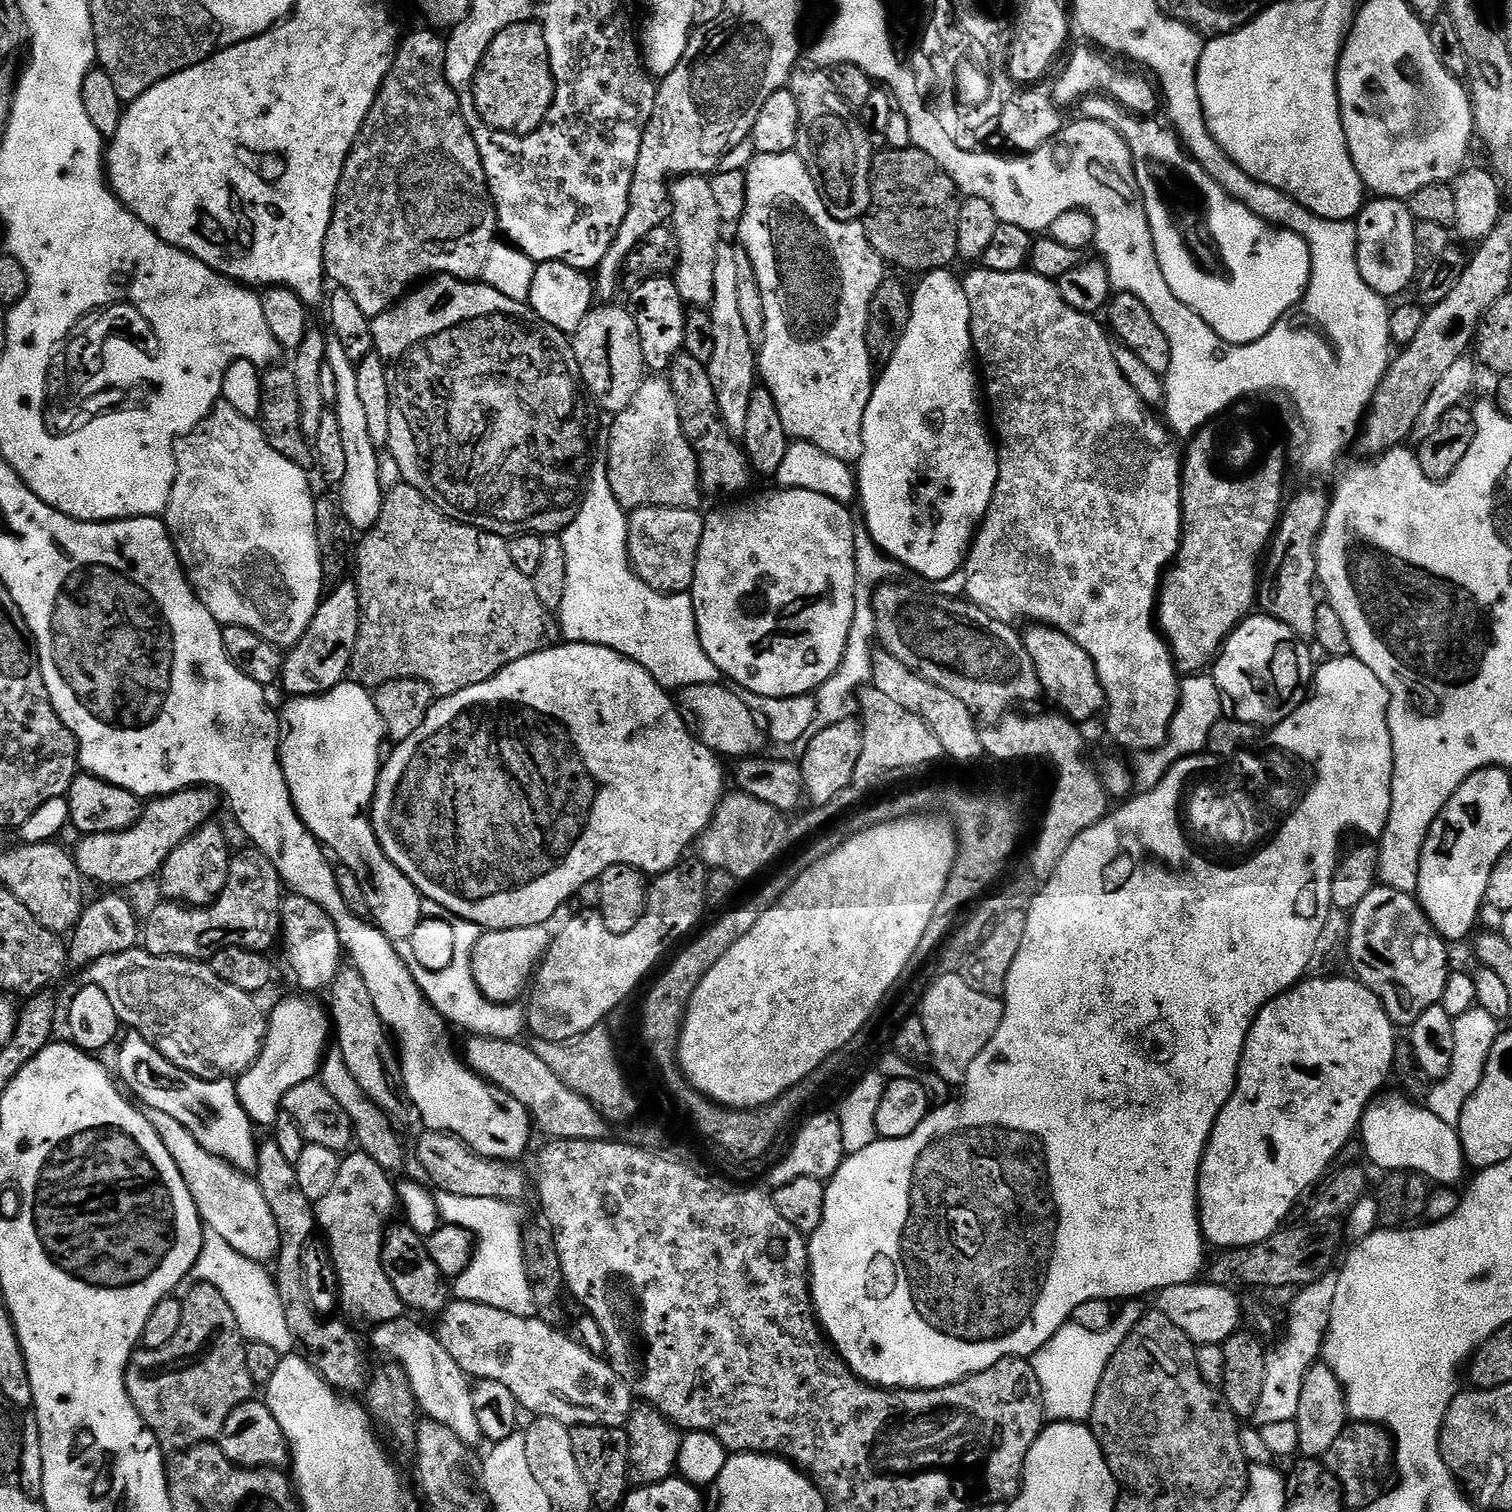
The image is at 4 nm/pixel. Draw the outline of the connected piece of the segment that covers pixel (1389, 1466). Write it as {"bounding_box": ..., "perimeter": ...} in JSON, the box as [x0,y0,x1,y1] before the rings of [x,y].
{"bounding_box":[1322,1422,1396,1510],"perimeter":[[[1363,1422],[1349,1423],[1334,1446],[1322,1458],[1322,1463],[1330,1474],[1340,1483],[1340,1495],[1344,1501],[1345,1509],[1362,1510],[1379,1500],[1385,1492],[1389,1491],[1388,1479],[1393,1479],[1396,1450],[1392,1437],[1379,1424],[1366,1424]]]}

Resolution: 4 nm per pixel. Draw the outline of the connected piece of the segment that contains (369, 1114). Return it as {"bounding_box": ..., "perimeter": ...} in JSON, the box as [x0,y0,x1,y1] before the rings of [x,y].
{"bounding_box":[318,1050,404,1174],"perimeter":[[[332,1050],[325,1055],[324,1062],[320,1066],[318,1079],[326,1090],[330,1090],[330,1095],[338,1101],[338,1106],[346,1110],[346,1114],[352,1123],[355,1143],[359,1151],[370,1154],[378,1166],[382,1166],[390,1174],[395,1173],[395,1168],[400,1168],[404,1164],[404,1148],[400,1145],[397,1129],[392,1127],[391,1122],[386,1118],[386,1114],[380,1107],[371,1100],[358,1086],[354,1079],[354,1074],[350,1074],[350,1069],[346,1066],[346,1058],[342,1058],[339,1050]]]}

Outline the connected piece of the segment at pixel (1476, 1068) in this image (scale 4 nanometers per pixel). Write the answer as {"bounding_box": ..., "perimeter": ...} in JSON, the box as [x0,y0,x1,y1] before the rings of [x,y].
{"bounding_box":[1426,1006,1501,1126],"perimeter":[[[1478,1006],[1466,1014],[1455,1017],[1454,1062],[1450,1066],[1450,1074],[1446,1074],[1444,1080],[1433,1083],[1432,1092],[1426,1101],[1426,1107],[1434,1114],[1434,1118],[1440,1118],[1442,1122],[1453,1126],[1459,1125],[1466,1102],[1482,1082],[1486,1062],[1490,1058],[1490,1050],[1501,1031],[1498,1021]]]}

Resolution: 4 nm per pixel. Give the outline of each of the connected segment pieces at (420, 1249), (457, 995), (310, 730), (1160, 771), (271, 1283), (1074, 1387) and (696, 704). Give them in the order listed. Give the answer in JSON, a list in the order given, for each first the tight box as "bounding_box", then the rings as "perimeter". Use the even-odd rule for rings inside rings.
[{"bounding_box":[382,1222,450,1317],"perimeter":[[[396,1222],[384,1233],[382,1246],[382,1266],[386,1270],[386,1278],[398,1290],[398,1298],[402,1298],[405,1309],[421,1312],[424,1316],[439,1317],[450,1303],[450,1288],[446,1278],[440,1273],[440,1267],[430,1258],[430,1250],[425,1237],[420,1236],[404,1222]]]},{"bounding_box":[413,922,526,1040],"perimeter":[[[467,922],[460,932],[454,932],[454,957],[452,964],[443,971],[432,972],[415,967],[413,976],[420,987],[425,1000],[449,1025],[456,1025],[469,1035],[498,1038],[499,1040],[516,1040],[526,1028],[526,1016],[521,1007],[517,1005],[501,1005],[486,1000],[478,988],[473,971],[471,958],[473,950],[479,942],[482,930],[476,924]],[[520,1008],[520,1009],[518,1009]]]},{"bounding_box":[278,682,422,942],"perimeter":[[[345,682],[321,696],[301,696],[287,702],[289,704],[278,712],[286,729],[280,741],[280,765],[296,812],[325,849],[335,859],[337,856],[339,863],[351,870],[354,878],[358,878],[358,886],[362,886],[362,894],[366,894],[368,916],[376,927],[382,929],[393,942],[408,942],[422,919],[422,897],[414,882],[410,882],[410,878],[406,878],[406,874],[402,874],[402,870],[386,858],[372,828],[372,797],[376,795],[376,783],[382,767],[378,760],[379,746],[386,736],[373,693],[361,684]]]},{"bounding_box":[1134,674,1222,792],"perimeter":[[[1197,674],[1185,677],[1180,685],[1180,705],[1176,716],[1172,719],[1172,729],[1168,732],[1168,741],[1154,752],[1141,755],[1136,766],[1134,764],[1134,784],[1140,792],[1149,792],[1151,788],[1160,786],[1160,779],[1167,774],[1172,765],[1177,764],[1185,756],[1195,756],[1205,751],[1210,730],[1222,718],[1220,712],[1222,697],[1220,687],[1208,674]]]},{"bounding_box":[191,1229,293,1354],"perimeter":[[[204,1229],[202,1250],[198,1254],[198,1262],[192,1267],[191,1279],[198,1284],[214,1286],[222,1298],[230,1302],[230,1310],[234,1310],[234,1318],[238,1318],[245,1341],[271,1346],[281,1354],[293,1351],[290,1325],[286,1323],[286,1310],[282,1298],[278,1298],[273,1273],[265,1265],[238,1254],[238,1250],[231,1248],[215,1230]]]},{"bounding_box":[1030,1298,1145,1422],"perimeter":[[[1136,1298],[1129,1299],[1124,1309],[1115,1313],[1112,1324],[1101,1332],[1082,1330],[1082,1326],[1067,1323],[1059,1328],[1042,1346],[1030,1363],[1038,1378],[1038,1386],[1044,1399],[1044,1414],[1052,1422],[1084,1422],[1094,1410],[1094,1398],[1098,1394],[1098,1386],[1102,1382],[1102,1374],[1110,1362],[1110,1358],[1122,1346],[1138,1321],[1144,1317],[1145,1305]]]},{"bounding_box":[678,683,766,758],"perimeter":[[[723,683],[703,684],[679,689],[678,707],[680,717],[712,752],[721,758],[747,758],[757,755],[766,742],[765,733],[760,733],[761,721],[755,712],[746,706],[737,695],[725,688]]]}]

